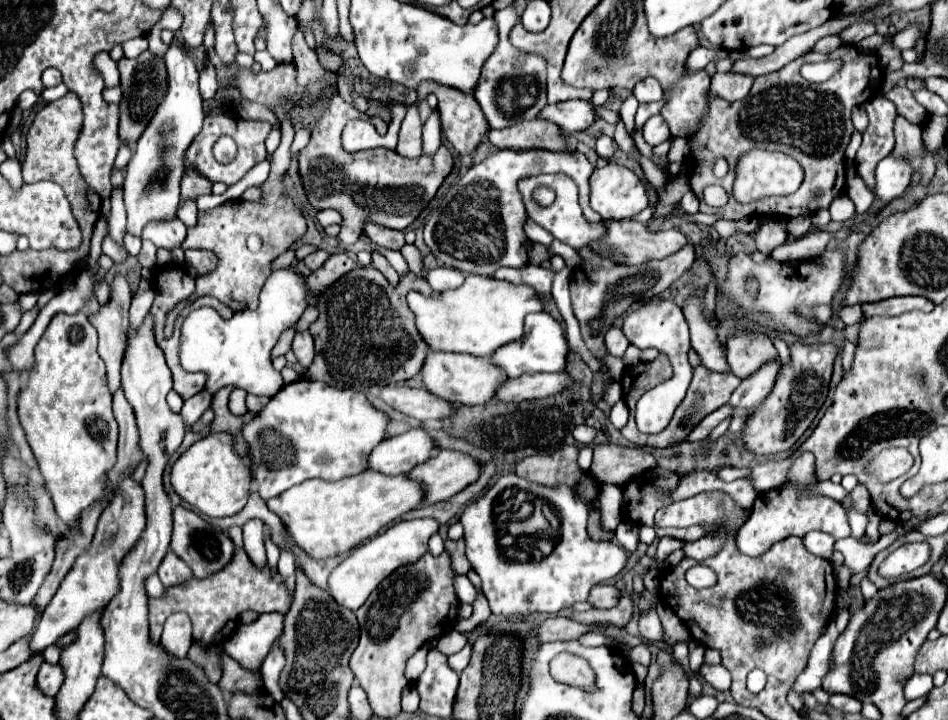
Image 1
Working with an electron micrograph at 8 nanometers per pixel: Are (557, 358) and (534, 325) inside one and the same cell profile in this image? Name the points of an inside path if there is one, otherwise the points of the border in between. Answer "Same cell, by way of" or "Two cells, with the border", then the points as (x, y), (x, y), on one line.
Same cell, by way of (548, 342)

